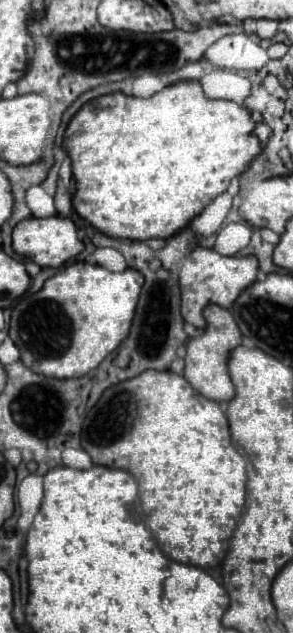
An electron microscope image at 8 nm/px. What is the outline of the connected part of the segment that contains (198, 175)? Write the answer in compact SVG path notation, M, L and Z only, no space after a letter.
M195 80L167 86L151 98L133 98L133 96L123 96L119 92L95 98L91 102L87 102L73 116L73 120L65 132L65 140L63 140L63 146L73 160L73 176L77 182L77 192L71 200L73 209L83 220L87 220L91 226L95 226L97 230L101 230L103 234L107 234L111 238L127 238L127 240L141 240L141 242L147 238L171 238L171 236L183 232L193 222L193 218L197 218L205 210L205 206L213 202L213 198L217 198L219 194L223 194L227 190L229 180L233 180L235 176L241 176L251 166L251 162L261 154L263 144L253 134L255 126L257 126L257 122L251 118L251 112L245 106L229 102L229 100L207 98L203 94L201 84Z

